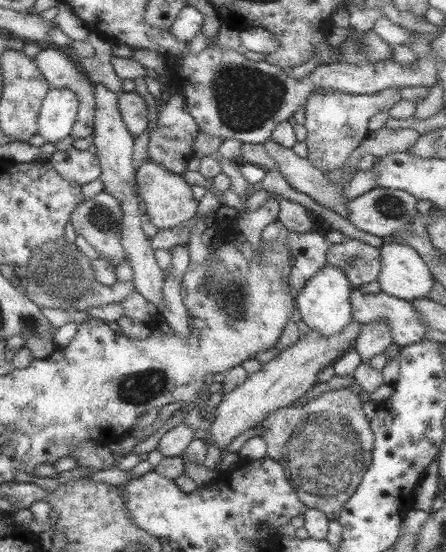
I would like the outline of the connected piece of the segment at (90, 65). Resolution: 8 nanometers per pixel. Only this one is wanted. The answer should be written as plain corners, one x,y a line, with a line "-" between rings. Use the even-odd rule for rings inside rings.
62,46
60,51
64,52
76,65
79,71
88,78
93,85
99,84
105,86
106,89
113,91
114,94
120,95
122,93
121,79
114,73
111,66
110,51
98,53
92,57
80,57
73,52
70,46

